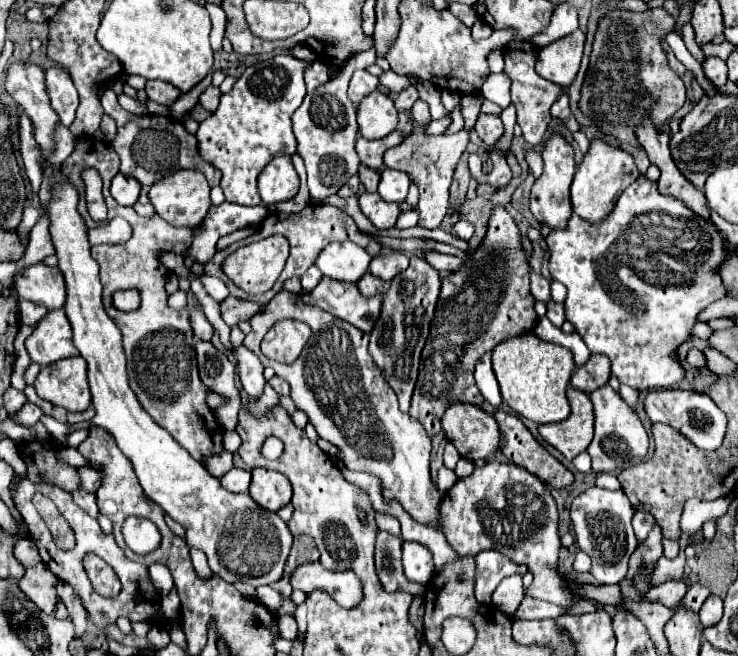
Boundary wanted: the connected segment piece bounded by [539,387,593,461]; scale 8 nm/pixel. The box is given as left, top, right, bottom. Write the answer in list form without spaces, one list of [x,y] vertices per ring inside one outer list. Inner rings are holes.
[[[567,389],[571,401],[571,415],[559,423],[539,425],[541,437],[553,445],[565,459],[573,459],[577,453],[585,451],[593,437],[593,403],[587,393],[579,389]]]

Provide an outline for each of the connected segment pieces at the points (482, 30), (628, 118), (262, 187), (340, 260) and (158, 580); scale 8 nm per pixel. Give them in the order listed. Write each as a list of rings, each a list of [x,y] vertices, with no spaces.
[[[477,19],[471,28],[471,33],[475,41],[488,38],[492,32],[493,29],[491,29],[491,27],[481,19]]]
[[[661,7],[645,13],[627,9],[607,11],[597,25],[593,51],[585,81],[581,87],[579,109],[601,129],[621,143],[641,149],[635,129],[643,117],[649,117],[655,129],[661,129],[685,103],[685,85],[671,71],[661,39],[673,31],[675,19]]]
[[[275,157],[259,175],[259,195],[265,205],[289,201],[299,191],[299,179],[289,157]]]
[[[345,241],[345,243],[327,245],[319,253],[315,265],[321,269],[325,277],[357,283],[367,273],[369,261],[371,261],[371,255],[365,249],[361,249],[351,241]]]
[[[159,563],[151,565],[149,567],[149,577],[151,577],[151,585],[155,587],[155,593],[159,597],[169,595],[169,591],[175,587],[173,577],[171,577],[171,573],[169,573],[169,569],[165,565],[159,565]]]

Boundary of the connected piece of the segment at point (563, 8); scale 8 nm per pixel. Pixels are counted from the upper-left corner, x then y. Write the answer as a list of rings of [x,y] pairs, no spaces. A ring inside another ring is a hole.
[[[569,3],[557,5],[553,11],[553,17],[551,17],[551,23],[547,27],[547,33],[539,33],[539,37],[535,37],[535,45],[543,47],[543,45],[547,45],[559,37],[573,33],[577,27],[579,27],[579,23],[577,23],[575,7]]]

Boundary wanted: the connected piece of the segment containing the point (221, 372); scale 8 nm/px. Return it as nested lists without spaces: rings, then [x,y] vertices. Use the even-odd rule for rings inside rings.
[[[197,341],[195,343],[197,365],[201,381],[215,393],[225,395],[229,403],[217,409],[217,417],[225,429],[235,429],[237,415],[241,409],[239,389],[235,385],[235,367],[227,361],[227,355],[217,351],[211,341]],[[225,417],[225,419],[223,419]]]

